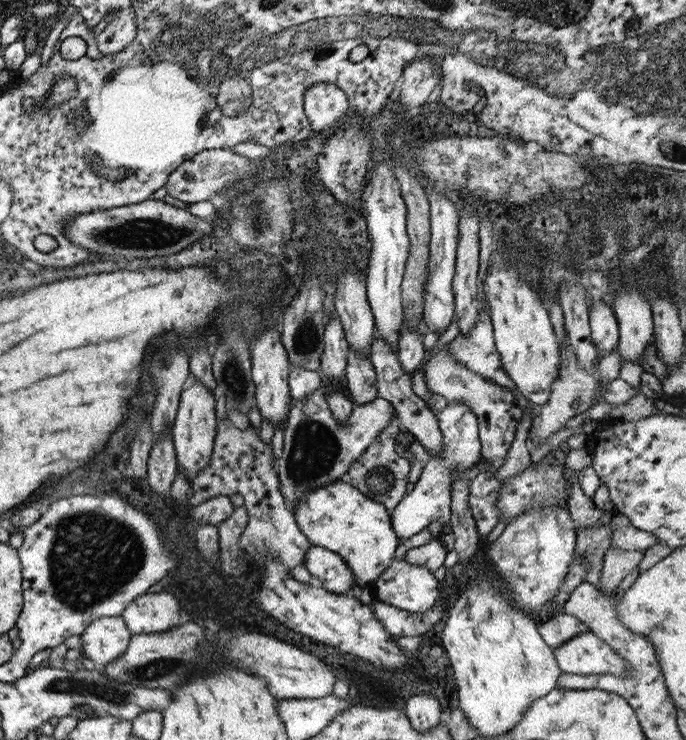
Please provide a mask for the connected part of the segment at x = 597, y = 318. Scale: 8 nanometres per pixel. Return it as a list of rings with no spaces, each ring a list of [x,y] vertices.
[[[600,301],[593,304],[588,310],[590,337],[597,356],[605,356],[617,346],[618,324],[609,305]]]

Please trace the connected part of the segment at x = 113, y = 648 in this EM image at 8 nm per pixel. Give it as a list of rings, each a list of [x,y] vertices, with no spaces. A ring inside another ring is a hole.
[[[119,616],[93,619],[80,634],[80,649],[89,666],[101,669],[103,665],[123,655],[130,639],[129,629]]]

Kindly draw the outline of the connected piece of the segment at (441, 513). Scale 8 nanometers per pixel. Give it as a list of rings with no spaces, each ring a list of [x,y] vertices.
[[[448,402],[447,406],[436,415],[441,431],[441,451],[431,456],[424,464],[419,478],[414,482],[413,489],[396,504],[389,512],[391,528],[402,543],[413,534],[417,534],[433,522],[442,526],[450,523],[452,480],[459,471],[465,471],[476,464],[480,456],[478,421],[469,410],[469,406],[461,402]]]

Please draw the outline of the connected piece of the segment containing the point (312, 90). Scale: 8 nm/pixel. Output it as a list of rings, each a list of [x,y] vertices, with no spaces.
[[[313,83],[303,91],[302,97],[304,115],[311,123],[312,134],[325,136],[345,118],[348,100],[334,84]]]

